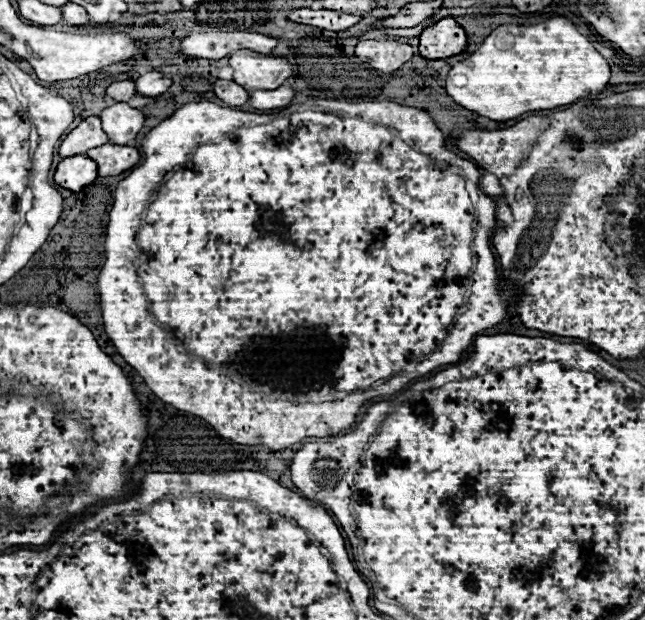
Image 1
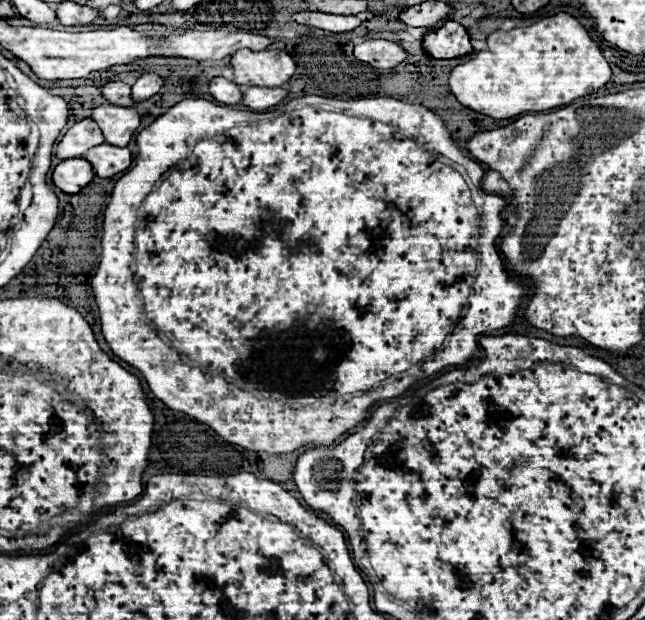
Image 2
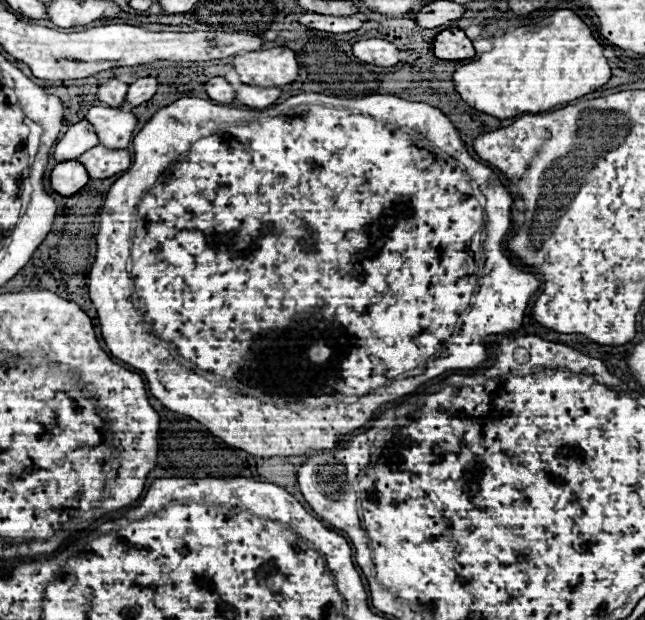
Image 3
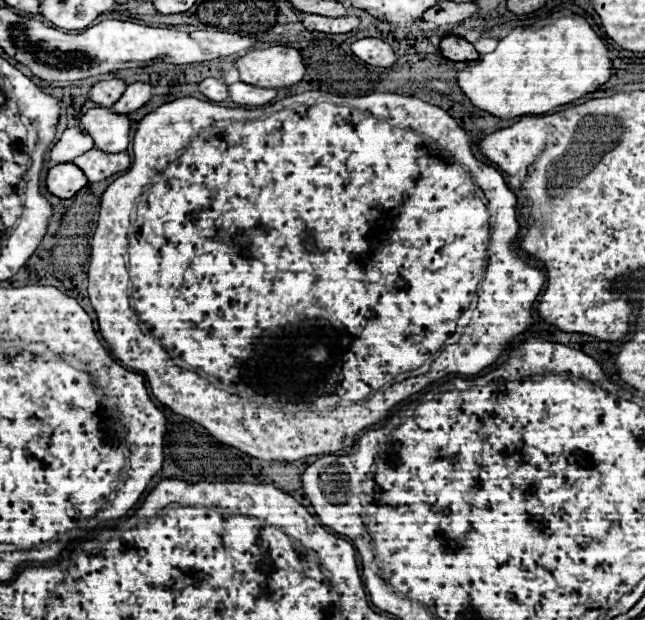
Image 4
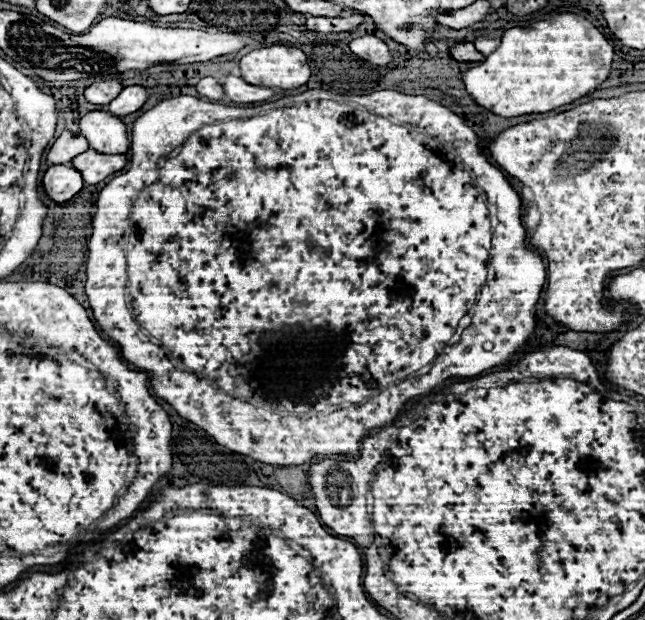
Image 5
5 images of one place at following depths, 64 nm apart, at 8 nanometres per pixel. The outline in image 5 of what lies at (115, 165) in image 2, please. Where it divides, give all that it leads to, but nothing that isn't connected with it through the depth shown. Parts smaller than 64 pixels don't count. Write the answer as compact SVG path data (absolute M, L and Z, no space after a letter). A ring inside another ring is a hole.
M86 150L74 160L70 160L72 168L78 168L78 172L84 178L84 184L98 184L106 176L122 170L126 166L124 154L100 154L94 150Z

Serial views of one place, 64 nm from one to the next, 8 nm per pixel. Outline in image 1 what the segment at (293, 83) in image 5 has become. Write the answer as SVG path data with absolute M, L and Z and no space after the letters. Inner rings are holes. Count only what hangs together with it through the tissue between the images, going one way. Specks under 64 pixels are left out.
M252 50L234 52L230 66L234 68L234 82L244 88L278 88L292 74L292 64L286 58Z

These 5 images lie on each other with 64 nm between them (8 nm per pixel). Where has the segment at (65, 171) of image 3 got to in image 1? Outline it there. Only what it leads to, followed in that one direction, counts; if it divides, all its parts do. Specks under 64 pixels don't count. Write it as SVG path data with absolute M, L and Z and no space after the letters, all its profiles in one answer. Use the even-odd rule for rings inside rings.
M88 156L64 158L54 174L54 182L70 192L78 192L96 180L96 164Z

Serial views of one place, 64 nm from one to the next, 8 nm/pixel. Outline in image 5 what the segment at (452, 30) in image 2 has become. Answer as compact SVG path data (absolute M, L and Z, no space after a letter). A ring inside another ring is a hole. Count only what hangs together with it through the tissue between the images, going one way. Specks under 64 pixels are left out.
M470 42L456 44L454 48L450 48L450 56L458 62L482 62L484 60L484 56Z

